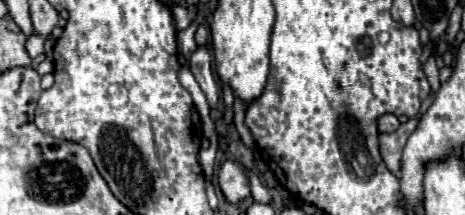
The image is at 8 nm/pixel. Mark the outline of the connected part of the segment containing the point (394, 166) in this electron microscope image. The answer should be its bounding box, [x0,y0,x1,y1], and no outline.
[380,118,418,172]

